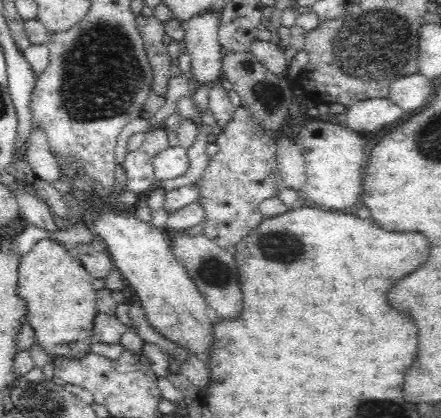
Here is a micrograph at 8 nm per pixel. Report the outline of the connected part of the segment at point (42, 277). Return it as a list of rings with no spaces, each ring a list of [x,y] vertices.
[[[48,239],[39,241],[25,257],[19,258],[16,287],[19,298],[26,304],[23,320],[33,328],[37,346],[49,358],[81,362],[91,352],[94,343],[92,339],[94,322],[98,315],[95,304],[96,291],[92,282],[93,279],[83,266],[77,265],[63,248],[59,248]]]

